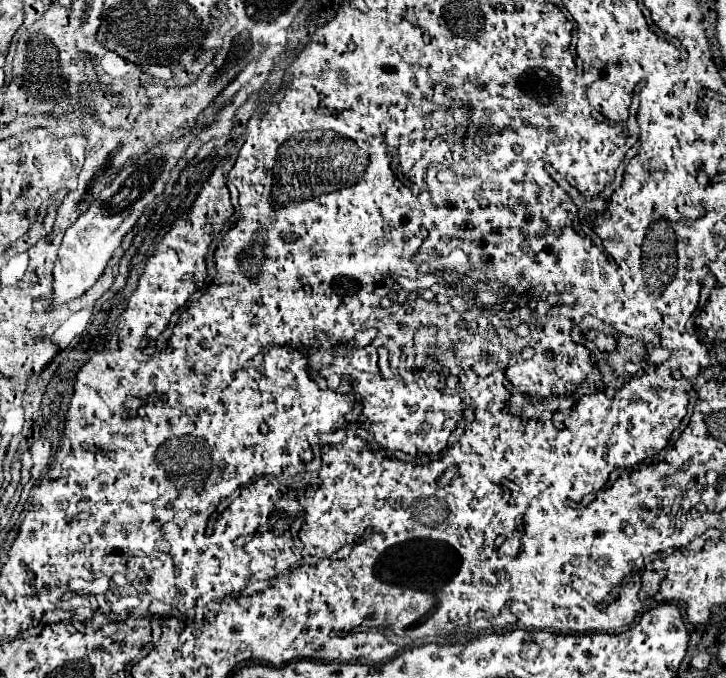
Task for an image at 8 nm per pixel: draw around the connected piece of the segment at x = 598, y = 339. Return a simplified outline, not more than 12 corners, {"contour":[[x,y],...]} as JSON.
{"contour":[[595,330],[593,342],[605,353],[611,353],[616,340]]}

